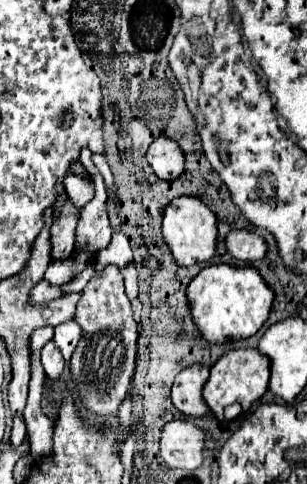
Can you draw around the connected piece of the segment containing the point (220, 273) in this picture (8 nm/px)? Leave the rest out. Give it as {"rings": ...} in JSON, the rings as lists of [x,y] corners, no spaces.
{"rings":[[[228,264],[206,266],[196,278],[192,278],[186,292],[192,320],[198,326],[200,334],[210,344],[236,342],[256,334],[260,326],[266,322],[274,300],[274,292],[266,286],[258,270],[252,266],[244,268]]]}

